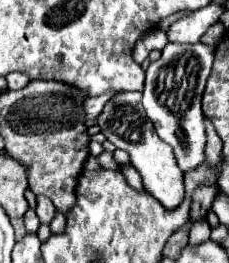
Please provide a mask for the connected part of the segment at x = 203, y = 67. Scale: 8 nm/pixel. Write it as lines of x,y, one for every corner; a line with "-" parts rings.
167,44
157,62
147,68
143,106
153,122
157,136
173,148
175,160
183,172
191,172
205,162
205,118
201,112
201,96
211,74
213,48
207,44

